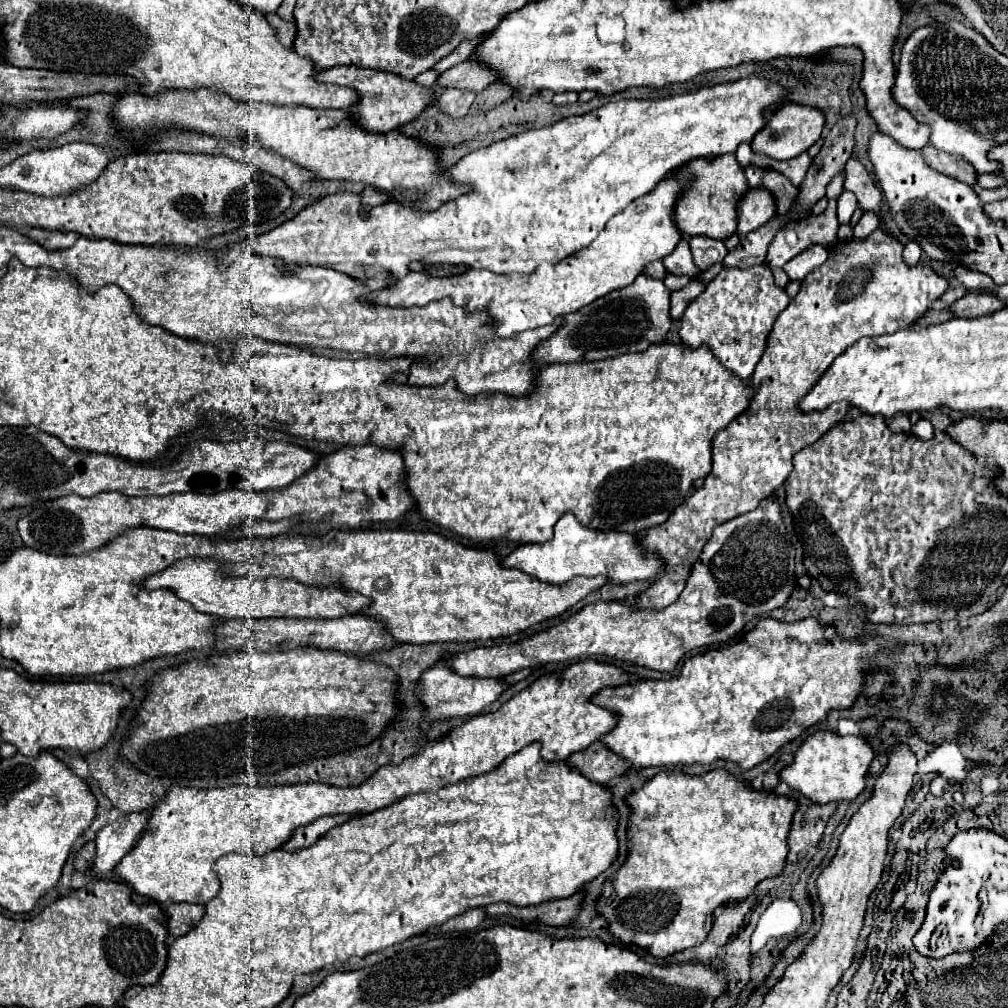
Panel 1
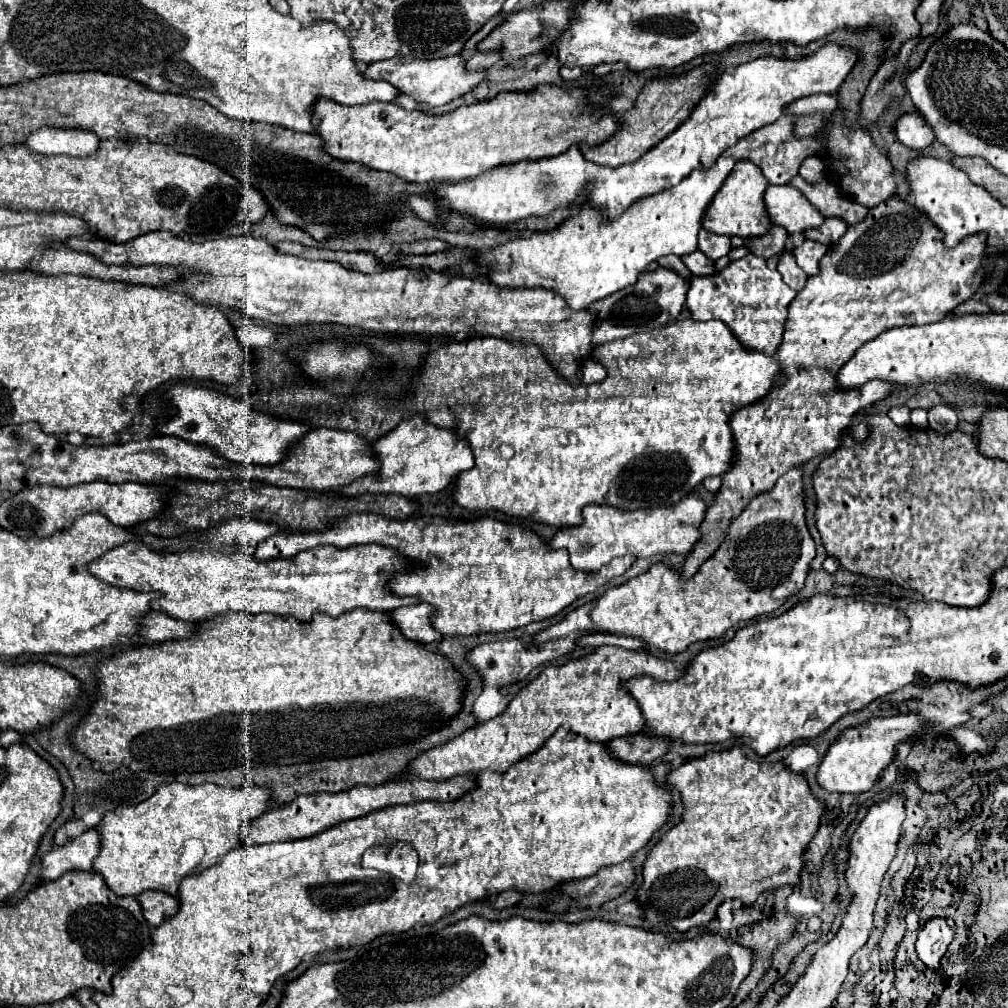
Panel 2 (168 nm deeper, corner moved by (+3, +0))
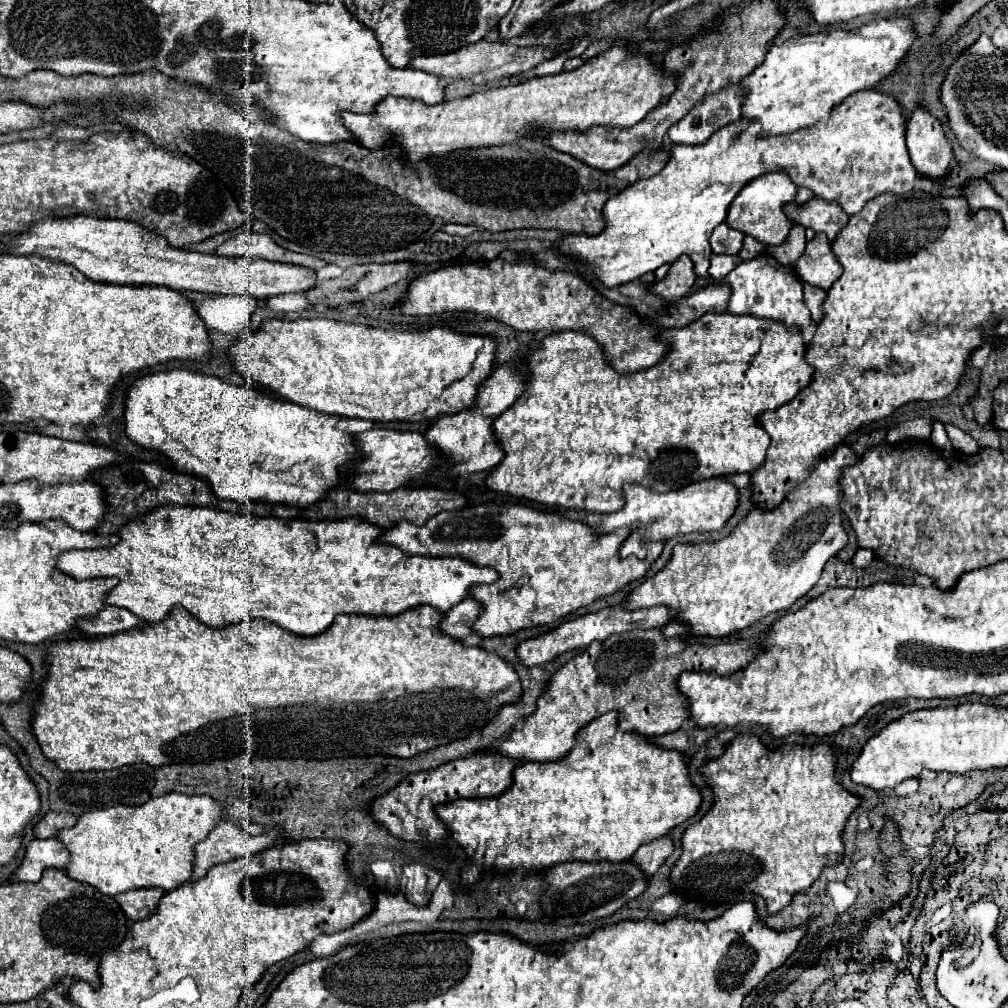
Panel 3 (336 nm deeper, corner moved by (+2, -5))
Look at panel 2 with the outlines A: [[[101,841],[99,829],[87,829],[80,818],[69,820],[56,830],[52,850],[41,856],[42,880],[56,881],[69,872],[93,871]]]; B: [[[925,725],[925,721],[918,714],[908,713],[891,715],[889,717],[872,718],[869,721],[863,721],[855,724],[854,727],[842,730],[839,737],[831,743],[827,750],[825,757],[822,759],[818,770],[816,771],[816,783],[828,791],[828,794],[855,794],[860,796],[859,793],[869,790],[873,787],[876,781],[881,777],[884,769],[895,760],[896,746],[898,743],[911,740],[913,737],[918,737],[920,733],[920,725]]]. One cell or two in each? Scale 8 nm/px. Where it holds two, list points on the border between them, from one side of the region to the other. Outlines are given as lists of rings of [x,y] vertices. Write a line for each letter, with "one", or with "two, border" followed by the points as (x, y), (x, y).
A: two, border (87, 829), (66, 844), (55, 846)
B: one

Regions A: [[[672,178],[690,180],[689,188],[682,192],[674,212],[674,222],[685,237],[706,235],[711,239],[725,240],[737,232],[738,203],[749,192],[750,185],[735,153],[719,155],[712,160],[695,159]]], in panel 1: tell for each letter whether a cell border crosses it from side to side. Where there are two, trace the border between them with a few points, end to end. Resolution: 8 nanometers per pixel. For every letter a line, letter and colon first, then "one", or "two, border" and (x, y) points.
A: one

